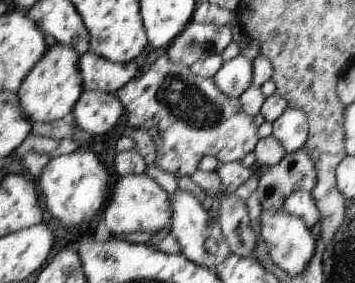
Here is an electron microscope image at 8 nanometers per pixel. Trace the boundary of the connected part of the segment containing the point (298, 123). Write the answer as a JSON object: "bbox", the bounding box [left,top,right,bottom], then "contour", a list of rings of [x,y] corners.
{"bbox":[273,106,309,154],"contour":[[[287,106],[273,122],[273,137],[279,141],[286,154],[300,150],[306,144],[309,124],[306,115],[297,108]]]}

